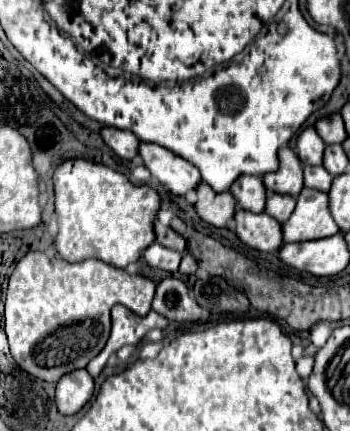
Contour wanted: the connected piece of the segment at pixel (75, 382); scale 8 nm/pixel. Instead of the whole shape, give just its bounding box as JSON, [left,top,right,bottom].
[56,369,94,415]

